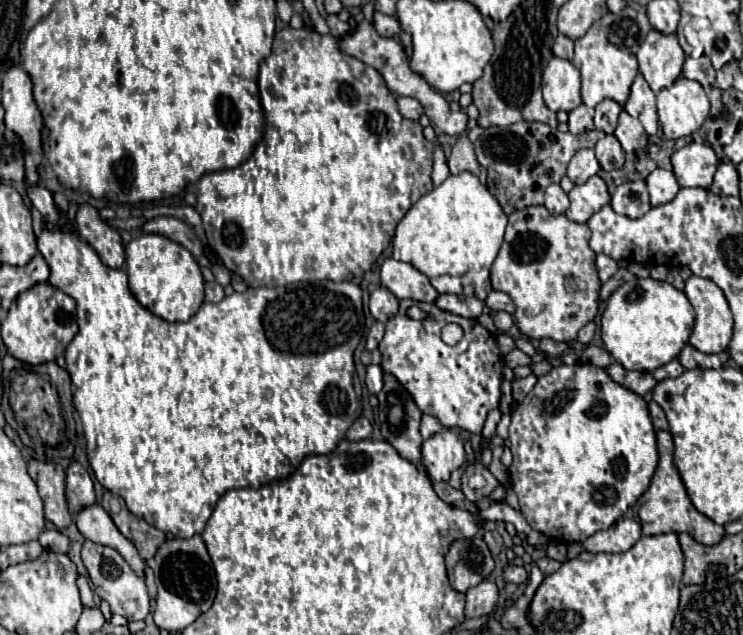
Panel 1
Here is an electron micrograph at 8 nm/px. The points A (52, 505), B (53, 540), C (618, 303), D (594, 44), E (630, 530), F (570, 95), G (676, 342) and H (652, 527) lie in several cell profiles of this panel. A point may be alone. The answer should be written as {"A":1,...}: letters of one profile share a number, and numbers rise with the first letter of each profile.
{"A":1,"B":2,"C":3,"D":4,"E":5,"F":6,"G":3,"H":7}

